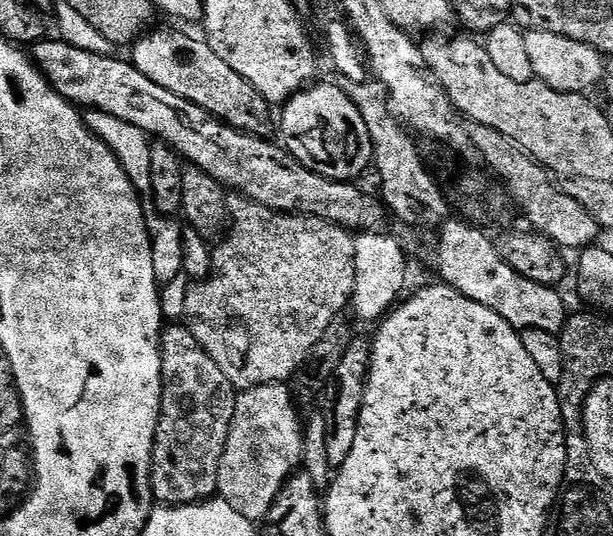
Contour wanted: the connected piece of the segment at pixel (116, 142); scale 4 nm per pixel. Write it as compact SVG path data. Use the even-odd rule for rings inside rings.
M84 109L82 116L83 123L110 148L113 156L117 156L121 168L125 168L133 188L138 192L139 199L144 202L143 215L145 216L147 231L151 237L155 278L160 284L169 280L177 280L177 276L183 273L183 253L181 252L183 226L180 223L175 223L174 217L157 212L157 204L150 201L153 196L151 162L149 161L149 152L153 145L152 139L145 132L141 132L141 128L133 128L133 124L125 124L125 120L117 120L117 116L109 116L109 112Z

